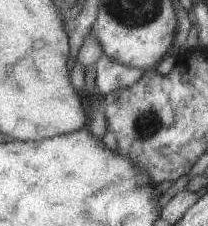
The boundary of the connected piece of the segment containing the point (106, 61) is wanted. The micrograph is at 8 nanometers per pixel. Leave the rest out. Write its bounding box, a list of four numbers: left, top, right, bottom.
[95,55,144,96]

